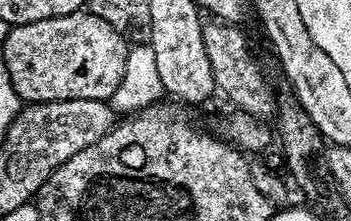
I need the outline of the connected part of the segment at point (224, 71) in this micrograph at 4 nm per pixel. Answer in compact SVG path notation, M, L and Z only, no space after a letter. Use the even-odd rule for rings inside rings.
M218 21L206 22L202 29L203 43L216 90L223 92L240 112L251 114L258 119L266 118L267 114L270 116L275 107L275 93L274 90L271 91L258 61L253 58L242 30L238 26Z

